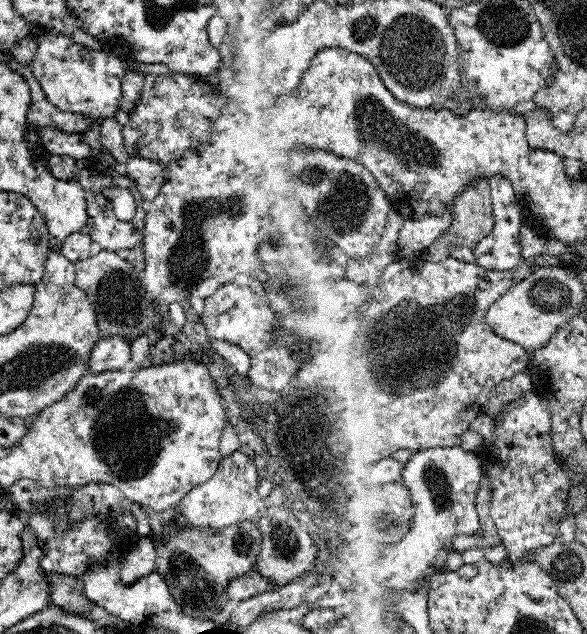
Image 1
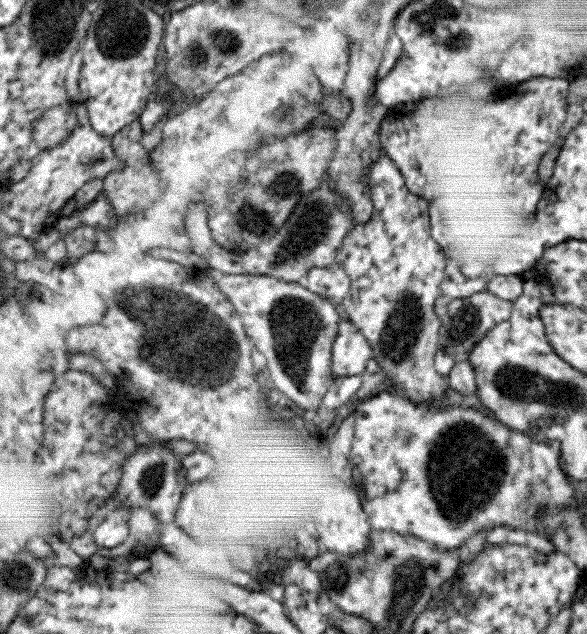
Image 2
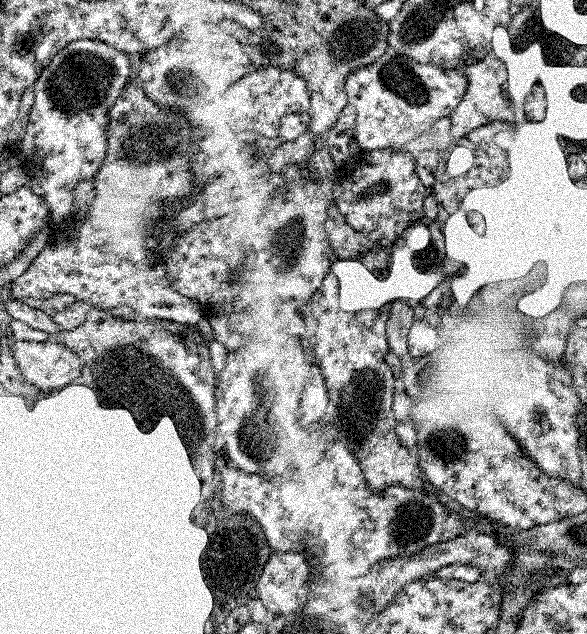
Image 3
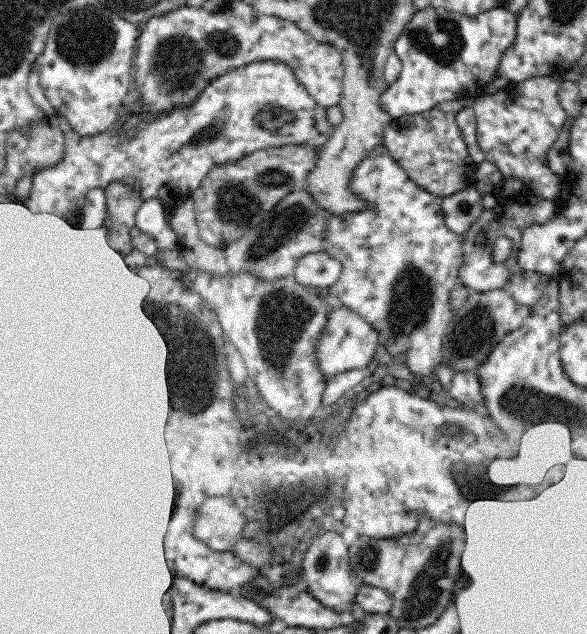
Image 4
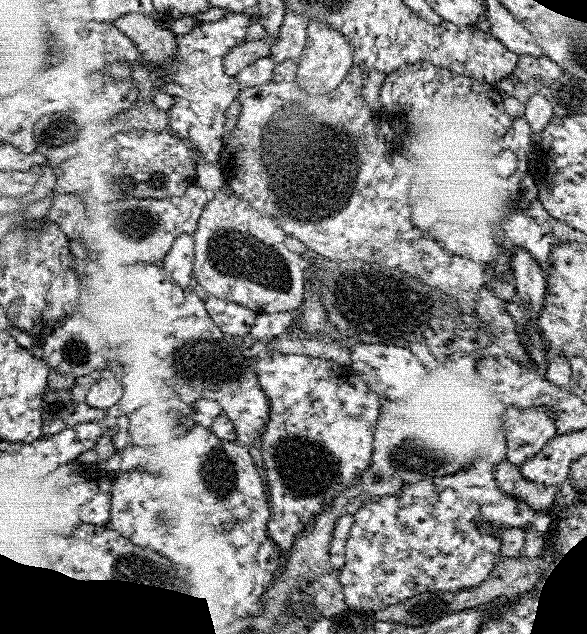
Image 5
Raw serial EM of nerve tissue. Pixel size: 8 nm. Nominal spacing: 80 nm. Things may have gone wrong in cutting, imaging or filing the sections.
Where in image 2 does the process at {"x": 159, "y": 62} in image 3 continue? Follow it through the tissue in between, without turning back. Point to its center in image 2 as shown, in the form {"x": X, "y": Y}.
{"x": 201, "y": 47}

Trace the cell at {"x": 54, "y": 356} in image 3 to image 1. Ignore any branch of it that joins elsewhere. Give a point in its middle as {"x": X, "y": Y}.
{"x": 546, "y": 298}

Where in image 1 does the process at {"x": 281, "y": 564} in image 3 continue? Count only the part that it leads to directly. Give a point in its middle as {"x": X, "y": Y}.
{"x": 230, "y": 495}

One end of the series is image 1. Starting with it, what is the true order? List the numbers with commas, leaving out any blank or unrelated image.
1, 4, 2, 5, 3

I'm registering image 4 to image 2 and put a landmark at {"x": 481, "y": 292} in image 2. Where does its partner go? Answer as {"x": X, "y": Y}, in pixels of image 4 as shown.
{"x": 498, "y": 289}

